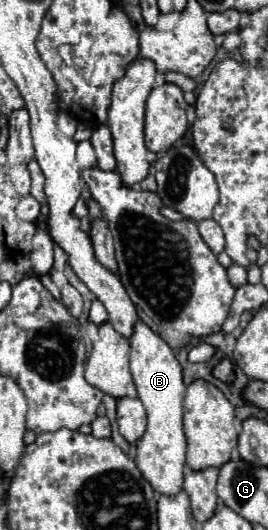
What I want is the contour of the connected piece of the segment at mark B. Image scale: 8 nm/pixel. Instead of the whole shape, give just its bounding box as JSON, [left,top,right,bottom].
[131,320,185,496]

